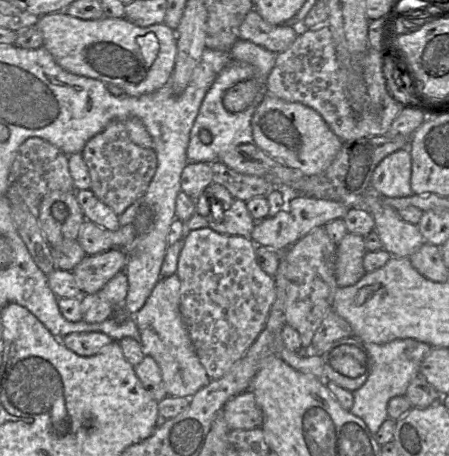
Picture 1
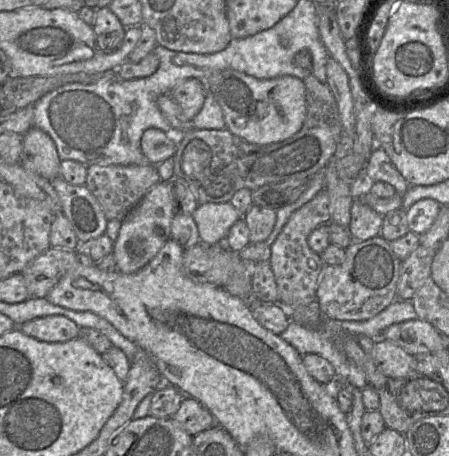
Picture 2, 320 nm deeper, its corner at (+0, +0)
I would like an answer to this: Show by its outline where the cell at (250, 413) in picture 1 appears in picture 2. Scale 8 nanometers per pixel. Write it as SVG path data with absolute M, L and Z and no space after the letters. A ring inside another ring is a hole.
M185 395L172 419L192 437L217 424L212 414L199 401Z

